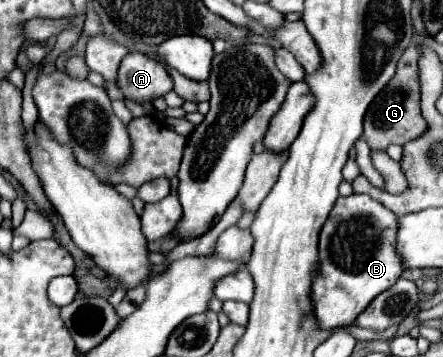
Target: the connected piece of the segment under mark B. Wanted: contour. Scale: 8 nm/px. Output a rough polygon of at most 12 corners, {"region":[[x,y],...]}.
{"region":[[338,198],[320,234],[320,328],[356,316],[406,270],[396,214]]}

